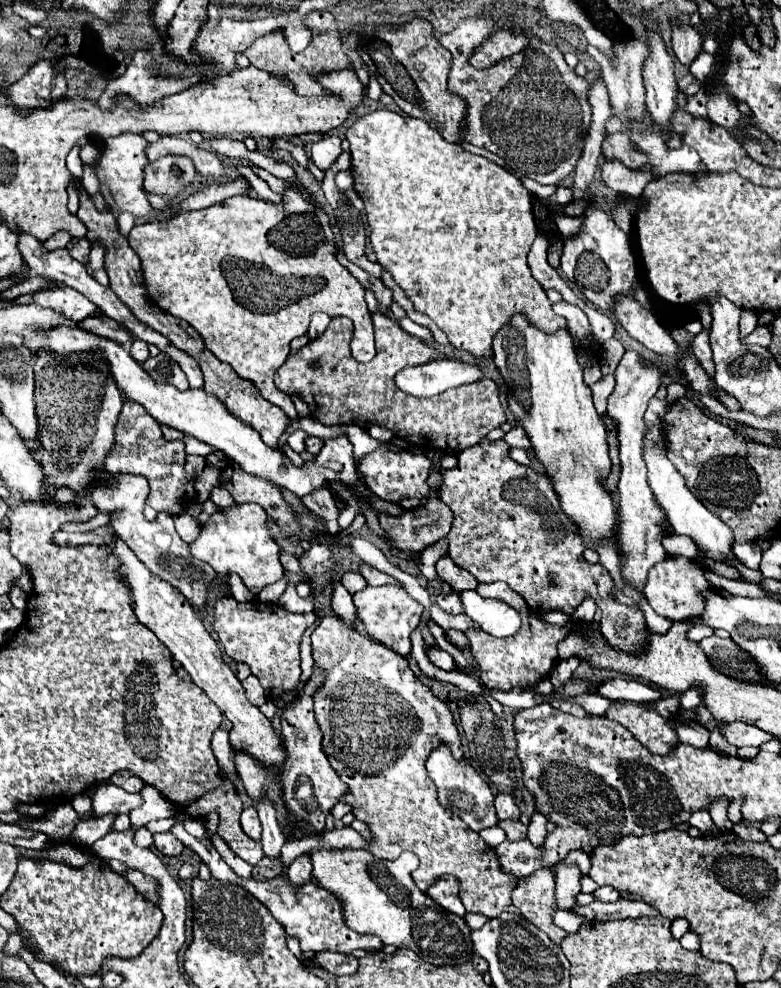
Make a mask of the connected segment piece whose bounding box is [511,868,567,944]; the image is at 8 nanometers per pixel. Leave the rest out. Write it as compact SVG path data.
M541 868L531 876L523 878L523 884L519 886L515 884L511 900L533 926L543 930L555 944L561 944L567 934L553 924L553 904L555 904L553 888L555 878L551 868Z

